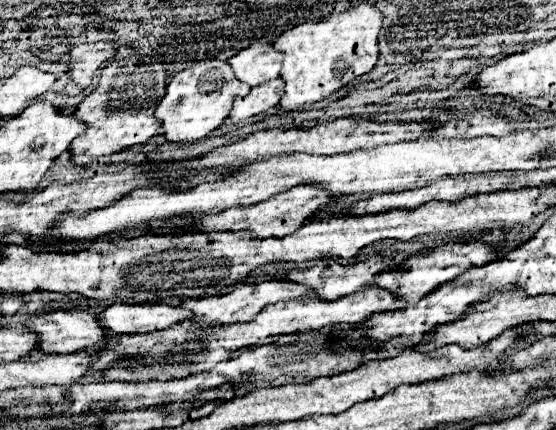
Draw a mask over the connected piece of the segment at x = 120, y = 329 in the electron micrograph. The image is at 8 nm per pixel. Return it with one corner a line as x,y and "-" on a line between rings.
113,304
105,308
97,320
113,334
145,334
169,328
177,322
189,320
191,312
179,306
165,304

